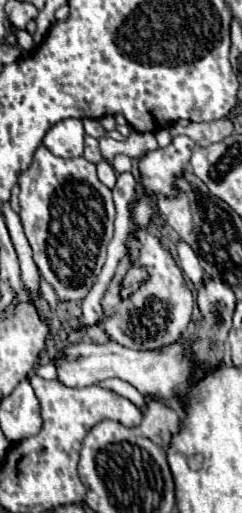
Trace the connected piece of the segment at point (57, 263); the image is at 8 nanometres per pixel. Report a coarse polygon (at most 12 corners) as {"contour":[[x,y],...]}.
{"contour":[[43,145],[19,215],[59,301],[85,299],[115,207],[87,159]]}

